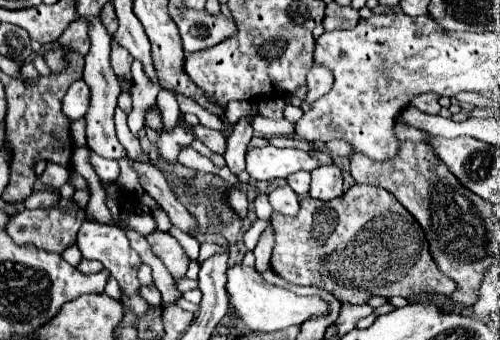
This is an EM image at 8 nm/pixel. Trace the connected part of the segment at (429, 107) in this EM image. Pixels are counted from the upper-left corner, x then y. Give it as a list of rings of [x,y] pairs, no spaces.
[[[417,95],[415,99],[411,99],[411,105],[423,109],[429,115],[437,115],[441,109],[441,105],[437,103],[437,95]]]

